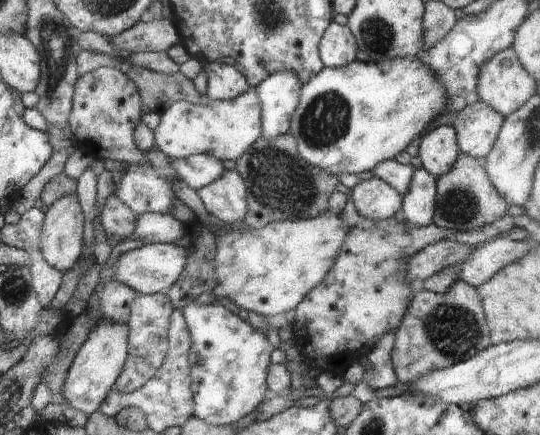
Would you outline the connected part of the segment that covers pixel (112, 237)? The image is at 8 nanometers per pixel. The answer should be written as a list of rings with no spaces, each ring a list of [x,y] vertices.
[[[115,193],[108,197],[98,222],[101,222],[112,248],[134,234],[136,217],[137,215]]]

